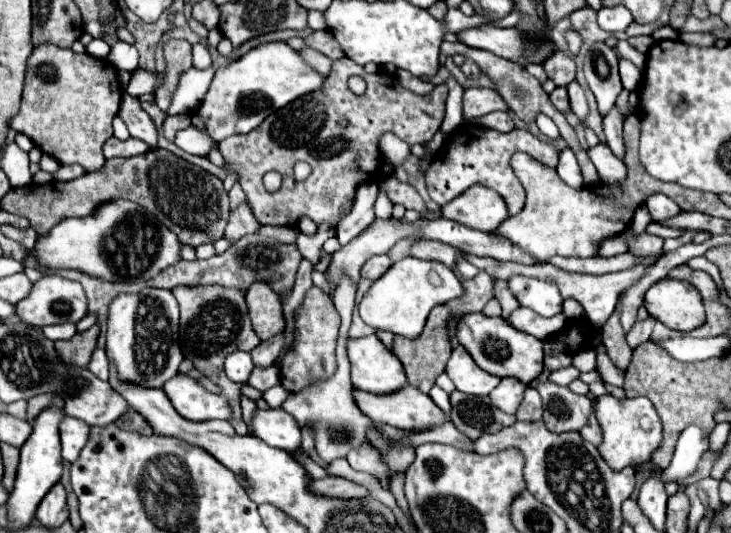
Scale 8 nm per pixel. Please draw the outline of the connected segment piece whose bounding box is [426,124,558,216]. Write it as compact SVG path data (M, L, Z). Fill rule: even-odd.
M460 124L454 132L448 134L446 144L438 150L436 158L432 160L432 164L426 170L426 186L428 186L430 198L438 206L444 206L452 198L462 194L466 188L470 188L472 184L482 184L482 186L496 190L502 198L506 198L510 216L518 214L524 208L526 196L524 196L524 188L522 188L520 180L516 178L516 174L512 172L512 166L510 166L510 158L516 150L530 154L532 158L536 158L542 164L548 164L548 166L558 164L558 150L552 144L540 142L528 130L512 130L512 132L502 134L502 132L482 128L476 124Z

